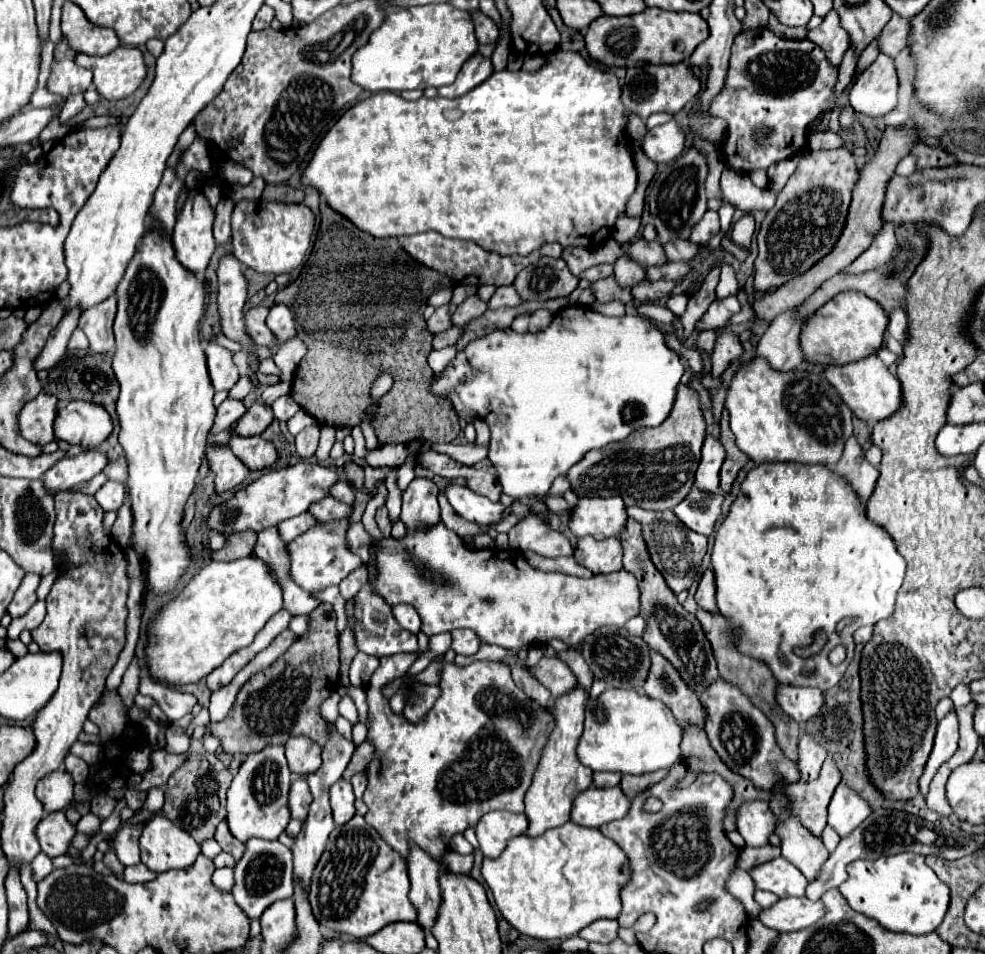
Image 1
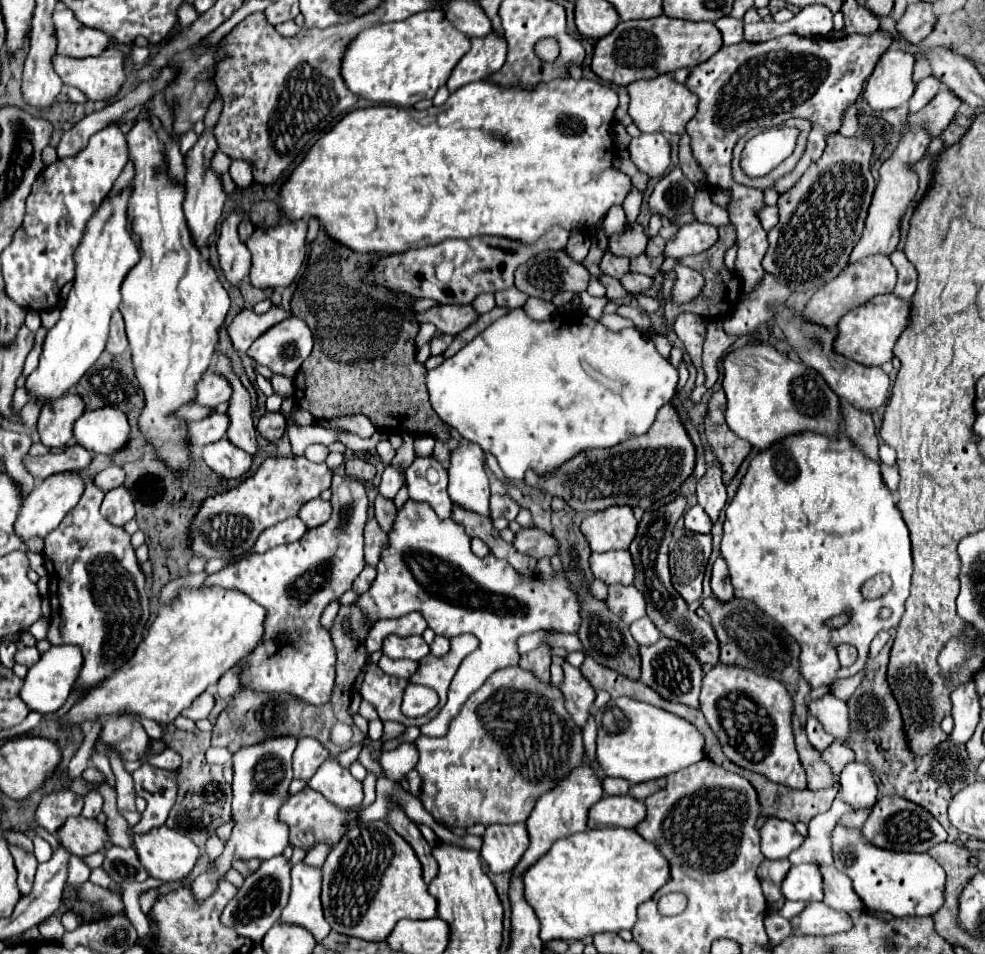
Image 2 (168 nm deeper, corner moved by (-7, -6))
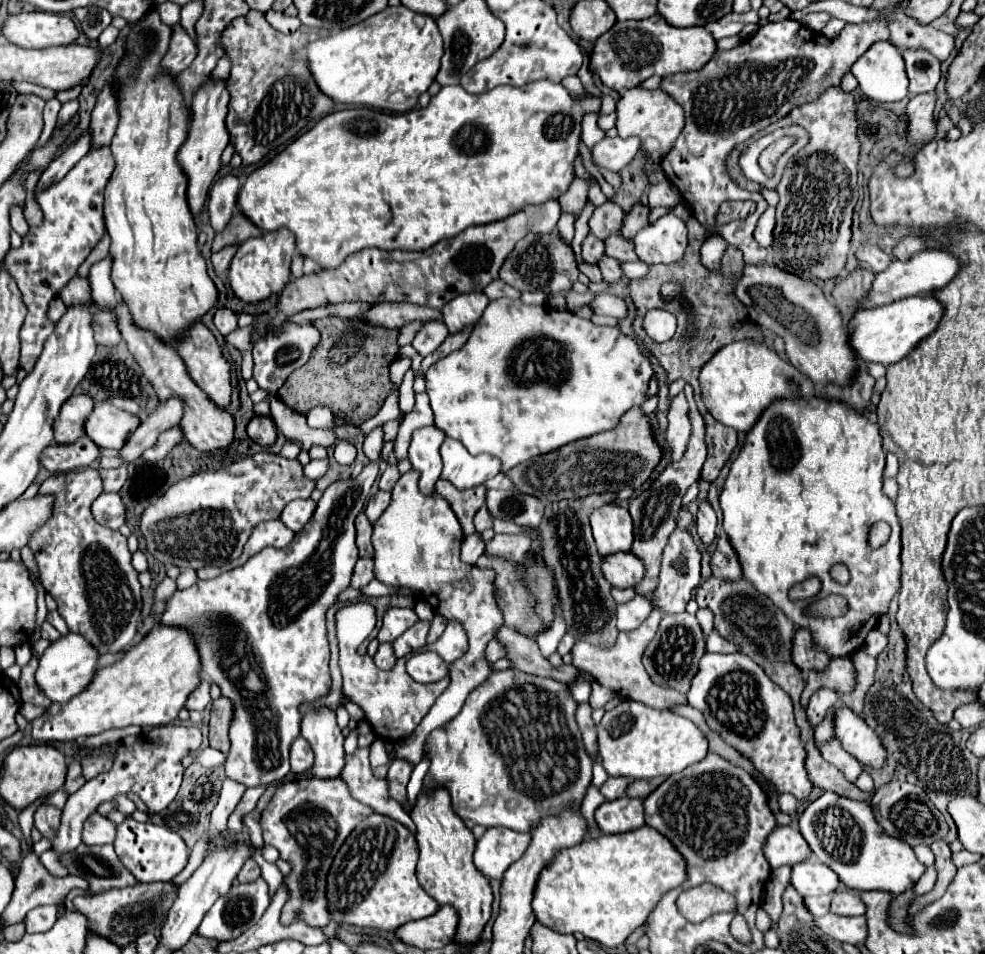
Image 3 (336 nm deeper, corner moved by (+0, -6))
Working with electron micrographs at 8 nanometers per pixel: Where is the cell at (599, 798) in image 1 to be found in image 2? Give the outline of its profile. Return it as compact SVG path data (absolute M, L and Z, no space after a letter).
M629 795L603 797L589 811L589 829L607 827L637 827L645 819L645 805Z

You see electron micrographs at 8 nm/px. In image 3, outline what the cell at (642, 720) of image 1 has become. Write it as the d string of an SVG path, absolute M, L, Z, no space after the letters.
M622 701L614 709L606 711L598 725L598 755L608 775L620 775L628 779L652 779L658 775L670 777L684 771L688 765L698 763L702 757L706 757L706 751L708 741L690 719L684 719L672 711L658 711L640 701Z

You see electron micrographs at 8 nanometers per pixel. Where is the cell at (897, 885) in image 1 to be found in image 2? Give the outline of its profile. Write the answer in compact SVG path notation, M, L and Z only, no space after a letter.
M837 823L831 833L833 865L851 877L855 893L863 899L867 909L889 911L895 917L933 915L943 905L945 871L927 853L893 853L877 849L869 841L861 841L861 829L849 829Z

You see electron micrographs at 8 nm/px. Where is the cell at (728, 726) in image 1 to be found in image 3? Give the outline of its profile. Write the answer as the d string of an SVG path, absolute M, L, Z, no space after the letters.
M704 653L686 699L702 711L710 729L718 731L732 749L750 759L780 793L790 793L796 799L810 795L812 785L804 769L806 751L802 751L800 733L794 723L792 701L750 657L742 657L740 653Z

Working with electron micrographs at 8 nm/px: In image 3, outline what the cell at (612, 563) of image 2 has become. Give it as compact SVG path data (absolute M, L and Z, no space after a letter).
M612 553L600 563L604 579L614 587L634 587L644 577L644 565L634 553Z

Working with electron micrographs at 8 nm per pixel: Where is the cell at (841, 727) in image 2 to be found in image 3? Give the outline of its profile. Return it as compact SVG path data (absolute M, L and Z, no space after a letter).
M838 705L834 709L834 717L832 717L832 725L834 725L834 737L838 737L840 745L854 755L862 765L870 765L870 767L882 767L884 759L886 759L886 751L880 745L880 739L876 737L876 733L864 723L862 717L858 717L850 707L846 705Z

